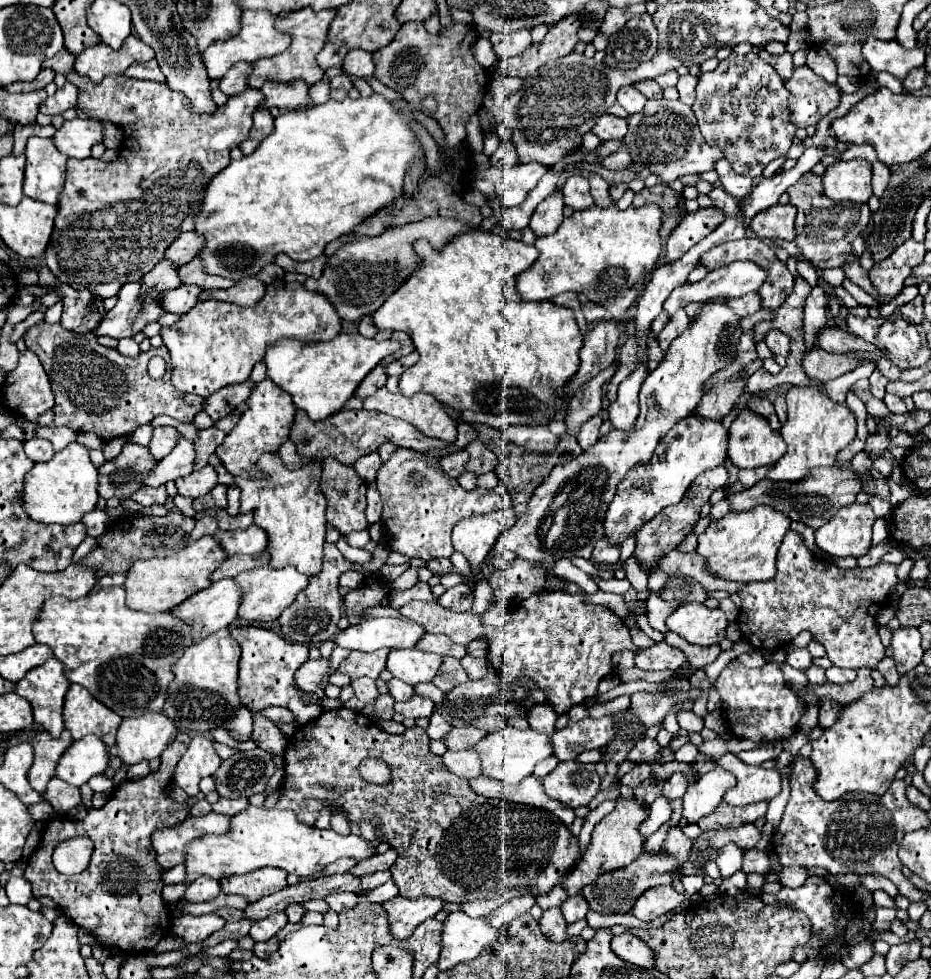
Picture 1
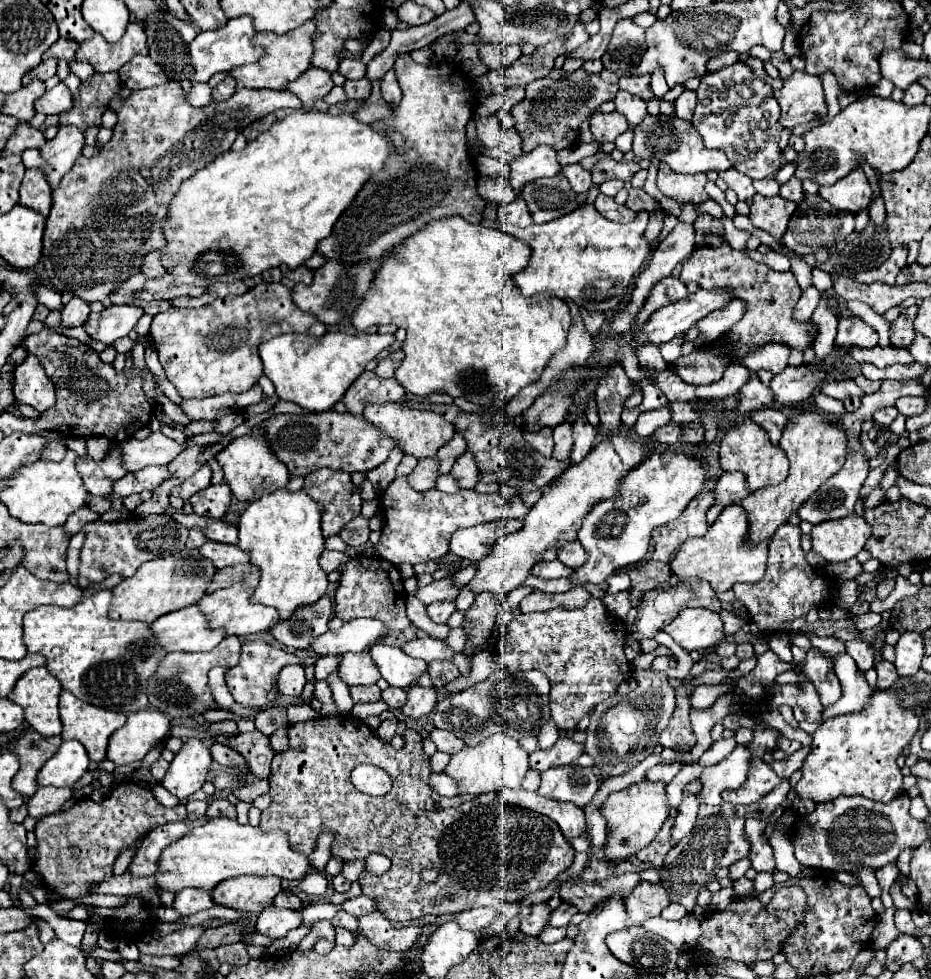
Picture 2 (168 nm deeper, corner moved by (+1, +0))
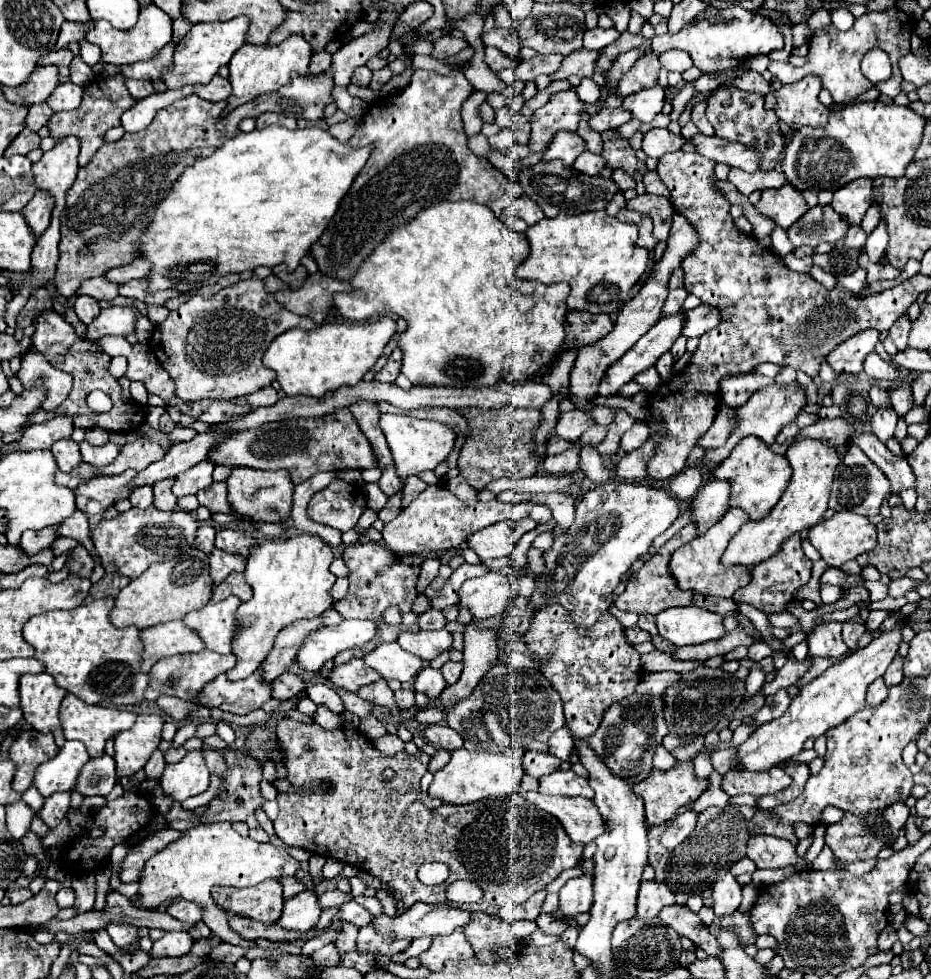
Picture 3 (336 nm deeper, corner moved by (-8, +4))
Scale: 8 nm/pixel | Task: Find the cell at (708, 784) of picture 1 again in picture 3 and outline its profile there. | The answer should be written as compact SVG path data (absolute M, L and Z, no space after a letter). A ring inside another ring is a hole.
M901 626L877 636L869 646L855 650L851 656L845 660L833 664L827 668L819 678L809 682L807 686L801 688L799 696L791 702L789 710L771 722L761 724L739 748L737 748L737 758L731 770L753 770L753 772L765 772L771 766L783 764L787 758L803 750L803 744L807 738L817 738L825 734L829 728L839 726L845 722L849 716L853 716L857 710L865 706L865 690L867 686L885 674L887 666L897 654L897 648L901 644ZM827 700L835 708L827 708Z

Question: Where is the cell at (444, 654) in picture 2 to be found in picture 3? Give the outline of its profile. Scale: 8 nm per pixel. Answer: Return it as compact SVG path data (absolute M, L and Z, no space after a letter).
M443 628L443 630L433 630L433 632L423 632L423 630L421 632L401 632L397 642L401 644L403 650L429 662L437 658L441 652L449 650L453 644L453 638Z

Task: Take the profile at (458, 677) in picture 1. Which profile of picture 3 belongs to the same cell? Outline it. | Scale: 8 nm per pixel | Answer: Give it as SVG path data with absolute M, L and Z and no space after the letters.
M451 660L441 668L447 684L455 684L461 676L461 670L463 670L463 662L451 662Z

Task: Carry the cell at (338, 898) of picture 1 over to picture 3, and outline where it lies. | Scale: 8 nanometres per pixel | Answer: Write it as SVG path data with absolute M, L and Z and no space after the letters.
M343 922L341 932L335 940L335 946L339 952L349 952L355 948L355 940L357 940L357 926L353 922Z

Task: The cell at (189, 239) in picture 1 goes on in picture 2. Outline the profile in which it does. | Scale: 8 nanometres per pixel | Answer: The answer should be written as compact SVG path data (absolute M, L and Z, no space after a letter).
M152 252L144 258L142 262L142 270L140 270L146 278L156 278L156 276L164 276L166 270L160 266L160 254L158 252Z

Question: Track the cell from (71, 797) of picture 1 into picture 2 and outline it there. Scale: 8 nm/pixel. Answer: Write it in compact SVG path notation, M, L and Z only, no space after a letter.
M38 788L36 794L30 798L30 802L26 804L28 814L36 820L56 814L62 808L62 804L70 800L70 796L72 792L68 788Z

